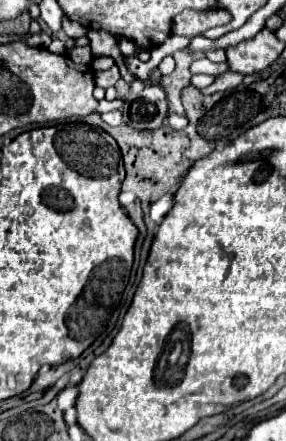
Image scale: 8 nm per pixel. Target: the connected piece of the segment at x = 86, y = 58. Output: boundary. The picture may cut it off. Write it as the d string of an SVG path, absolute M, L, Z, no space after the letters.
M72 46L68 50L68 58L76 64L90 64L92 62L92 50L90 50L90 46Z

